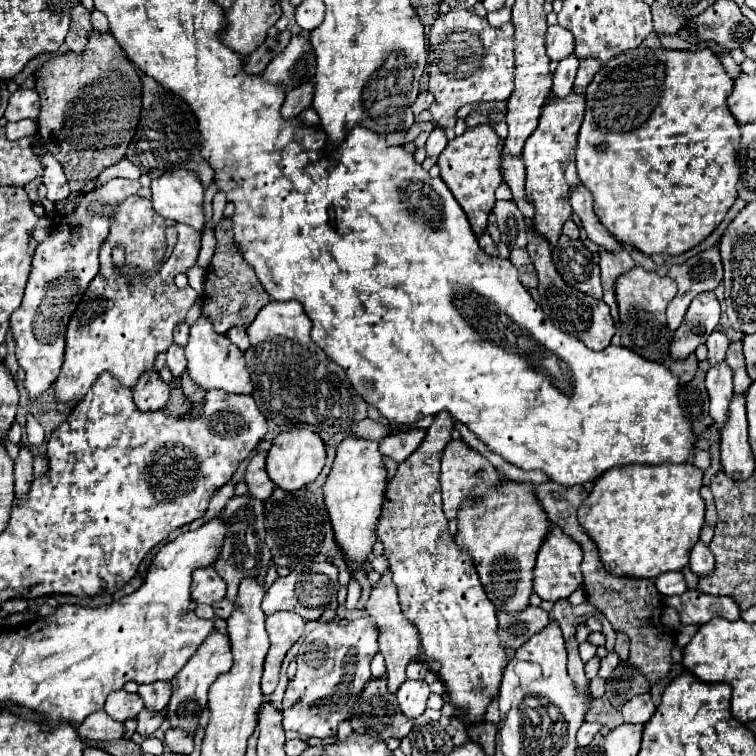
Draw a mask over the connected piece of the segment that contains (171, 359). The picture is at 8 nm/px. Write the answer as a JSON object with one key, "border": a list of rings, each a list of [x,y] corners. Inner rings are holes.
{"border":[[[172,344],[172,348],[166,352],[166,366],[170,368],[172,376],[178,380],[184,370],[186,370],[186,358],[184,358],[184,348],[178,346],[178,344]]]}

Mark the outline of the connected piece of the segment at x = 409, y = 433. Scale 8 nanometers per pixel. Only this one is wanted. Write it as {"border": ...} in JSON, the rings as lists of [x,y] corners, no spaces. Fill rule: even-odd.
{"border":[[[420,428],[392,432],[384,440],[380,440],[380,452],[384,456],[394,458],[396,462],[402,462],[422,444],[424,436],[426,436],[426,430],[420,430]]]}

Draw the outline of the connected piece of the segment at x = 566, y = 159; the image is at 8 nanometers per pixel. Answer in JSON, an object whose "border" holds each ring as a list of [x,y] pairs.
{"border":[[[574,90],[566,98],[550,96],[542,108],[538,128],[526,140],[522,152],[522,160],[526,164],[526,194],[528,200],[536,206],[534,228],[552,246],[562,234],[562,224],[572,216],[570,186],[566,184],[564,170],[570,164],[570,154],[576,148],[576,136],[584,118],[584,106],[584,94],[578,94]]]}

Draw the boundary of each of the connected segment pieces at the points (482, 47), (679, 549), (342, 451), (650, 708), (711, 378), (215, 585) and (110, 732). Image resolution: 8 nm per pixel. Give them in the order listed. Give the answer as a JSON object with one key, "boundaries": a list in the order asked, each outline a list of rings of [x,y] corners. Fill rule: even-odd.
{"boundaries":[[[[454,6],[448,14],[440,16],[434,26],[430,28],[430,58],[428,58],[428,92],[434,96],[434,104],[430,106],[432,122],[446,130],[454,128],[456,124],[456,110],[460,106],[472,104],[472,102],[490,102],[490,100],[508,100],[514,90],[514,26],[512,22],[494,28],[488,24],[486,18],[476,16],[474,12]]],[[[664,462],[658,466],[628,464],[604,472],[596,480],[590,496],[584,500],[582,510],[578,510],[578,518],[582,528],[586,528],[590,538],[596,542],[606,570],[634,578],[658,578],[664,572],[682,570],[688,564],[690,550],[698,542],[700,528],[704,524],[704,500],[700,496],[700,488],[704,484],[702,478],[704,470],[690,462]]],[[[358,436],[342,440],[336,450],[336,458],[330,474],[322,486],[324,504],[330,514],[334,540],[344,554],[348,572],[364,572],[372,546],[376,542],[376,524],[382,508],[382,496],[386,488],[386,468],[382,466],[382,454],[378,452],[378,442],[370,442]]],[[[638,694],[638,696],[630,698],[624,706],[618,708],[624,722],[632,722],[632,724],[644,724],[646,720],[650,720],[654,710],[656,710],[656,706],[654,706],[650,694]]],[[[726,364],[712,366],[706,374],[706,390],[710,396],[710,416],[718,428],[724,428],[728,420],[728,406],[732,394],[732,372]]],[[[214,566],[198,568],[192,574],[192,600],[198,604],[214,604],[226,594],[226,584]]],[[[104,710],[90,714],[80,726],[78,726],[78,736],[82,742],[104,742],[104,740],[114,740],[122,738],[124,728],[120,722],[112,720]]]]}

